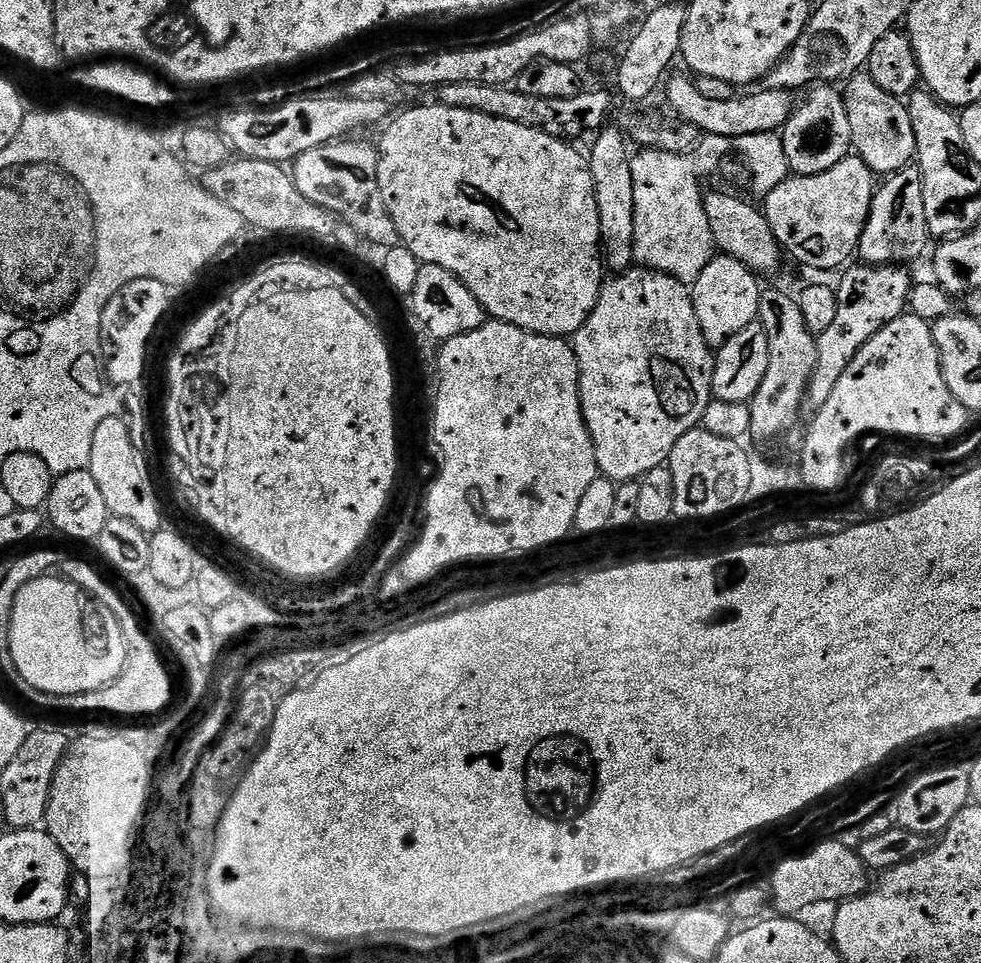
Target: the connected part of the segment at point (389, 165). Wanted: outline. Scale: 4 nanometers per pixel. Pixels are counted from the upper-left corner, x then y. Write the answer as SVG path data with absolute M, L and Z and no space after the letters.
M429 102L425 108L412 108L394 120L387 125L389 128L385 130L384 137L378 140L378 186L382 190L386 210L390 210L394 226L398 226L401 245L408 248L410 254L414 254L414 258L418 258L421 264L433 264L442 266L442 270L450 270L450 274L457 276L466 286L466 290L470 290L470 294L474 294L474 298L482 302L485 313L493 321L513 324L539 336L575 336L586 318L590 318L600 297L600 290L606 283L595 180L591 177L591 166L585 153L571 148L573 145L567 139L530 130L530 126L518 126L518 122L506 122L490 114L478 114L474 110L451 108L435 102Z

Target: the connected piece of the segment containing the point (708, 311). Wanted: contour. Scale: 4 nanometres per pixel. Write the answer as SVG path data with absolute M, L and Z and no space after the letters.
M716 254L691 285L694 314L698 314L698 326L702 326L702 338L709 348L718 350L734 334L746 330L746 326L757 323L760 314L762 284L757 273L751 272L742 262L732 256Z

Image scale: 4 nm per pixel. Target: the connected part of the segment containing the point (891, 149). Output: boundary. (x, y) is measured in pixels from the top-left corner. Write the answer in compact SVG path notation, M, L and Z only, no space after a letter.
M864 70L851 77L846 87L842 95L846 114L850 117L855 155L870 166L873 174L891 174L909 167L916 160L916 139L905 101L882 90L882 86L878 86L878 82Z

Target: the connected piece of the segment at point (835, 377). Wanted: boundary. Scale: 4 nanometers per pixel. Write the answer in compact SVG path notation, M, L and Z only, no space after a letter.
M863 262L853 263L843 269L844 277L841 278L840 284L835 285L838 310L834 323L821 336L816 337L818 362L806 397L807 403L813 409L821 408L826 398L830 398L834 386L838 386L842 374L846 374L846 366L854 362L858 350L862 350L862 346L870 342L870 338L874 338L874 334L881 332L887 324L905 315L914 287L914 279L912 280L908 271L907 267L899 264Z

